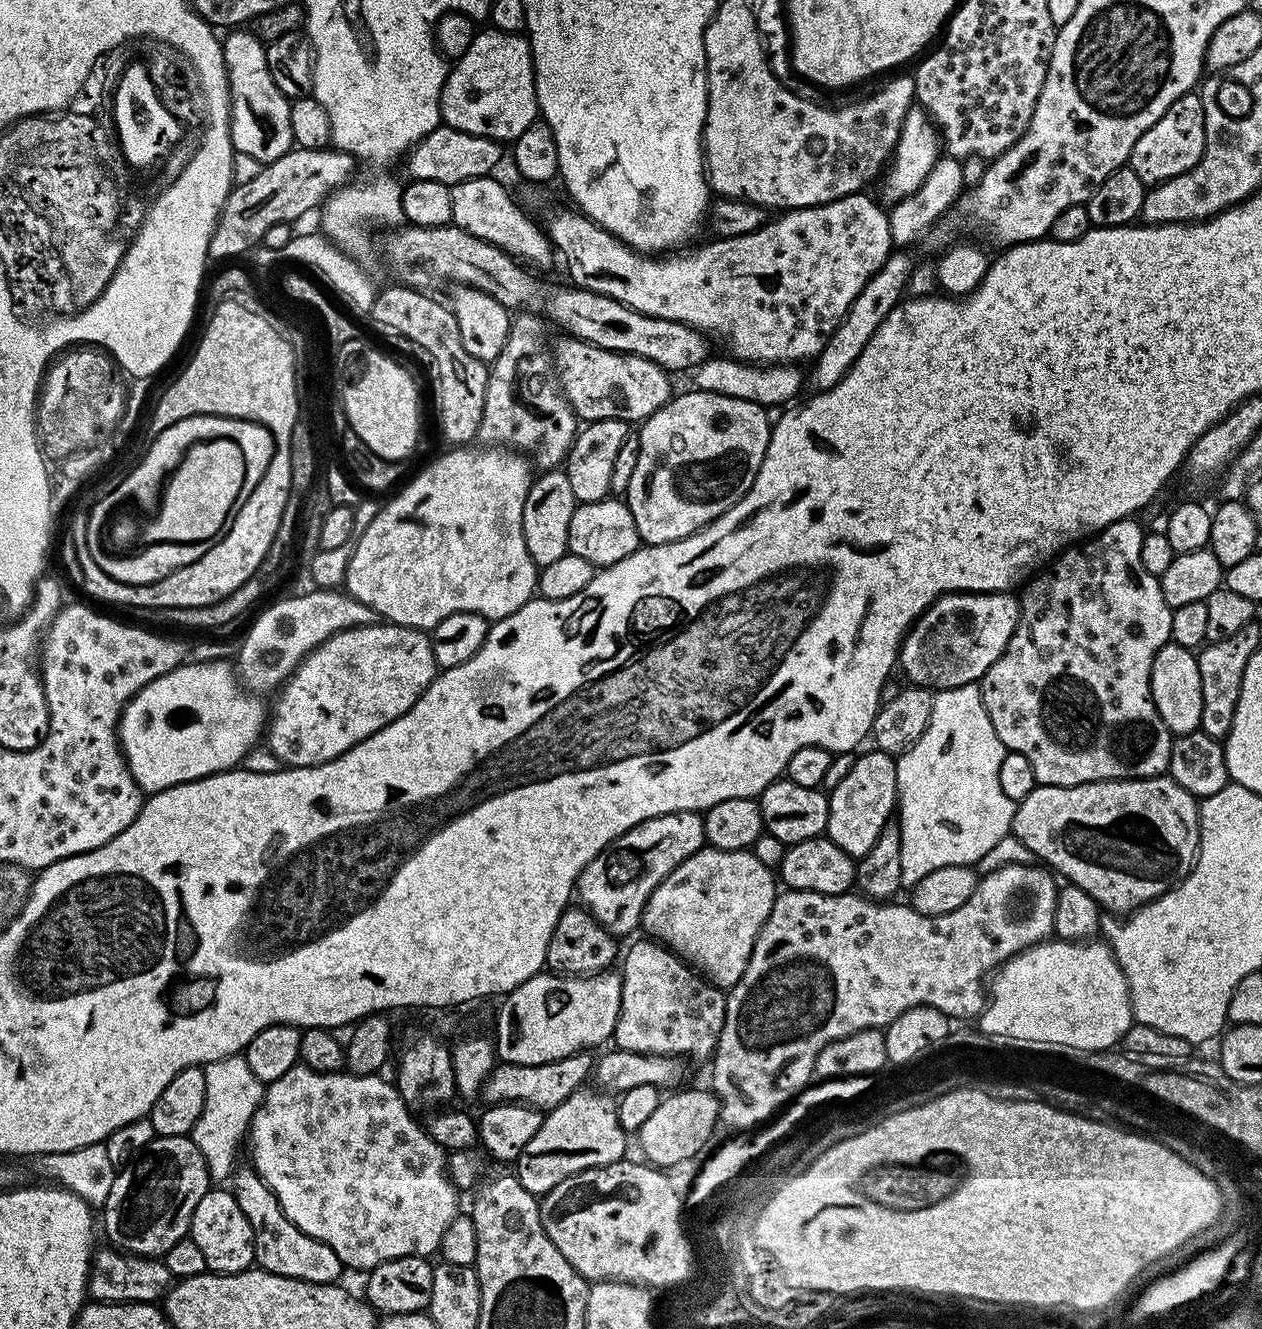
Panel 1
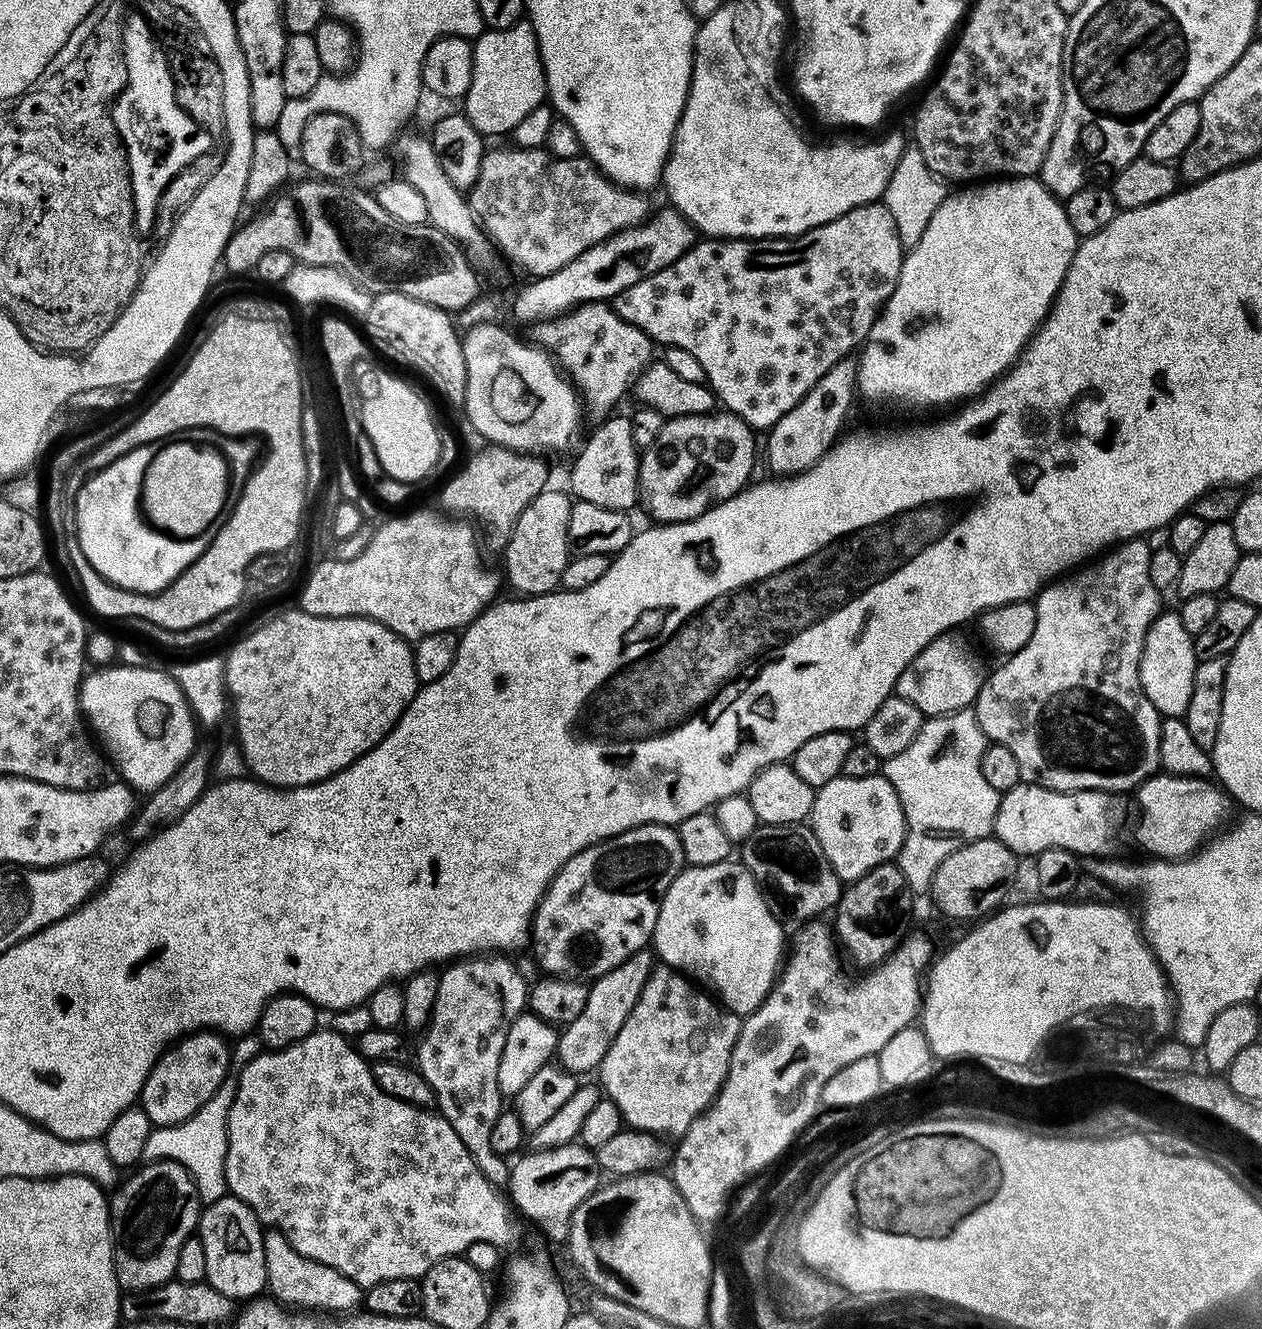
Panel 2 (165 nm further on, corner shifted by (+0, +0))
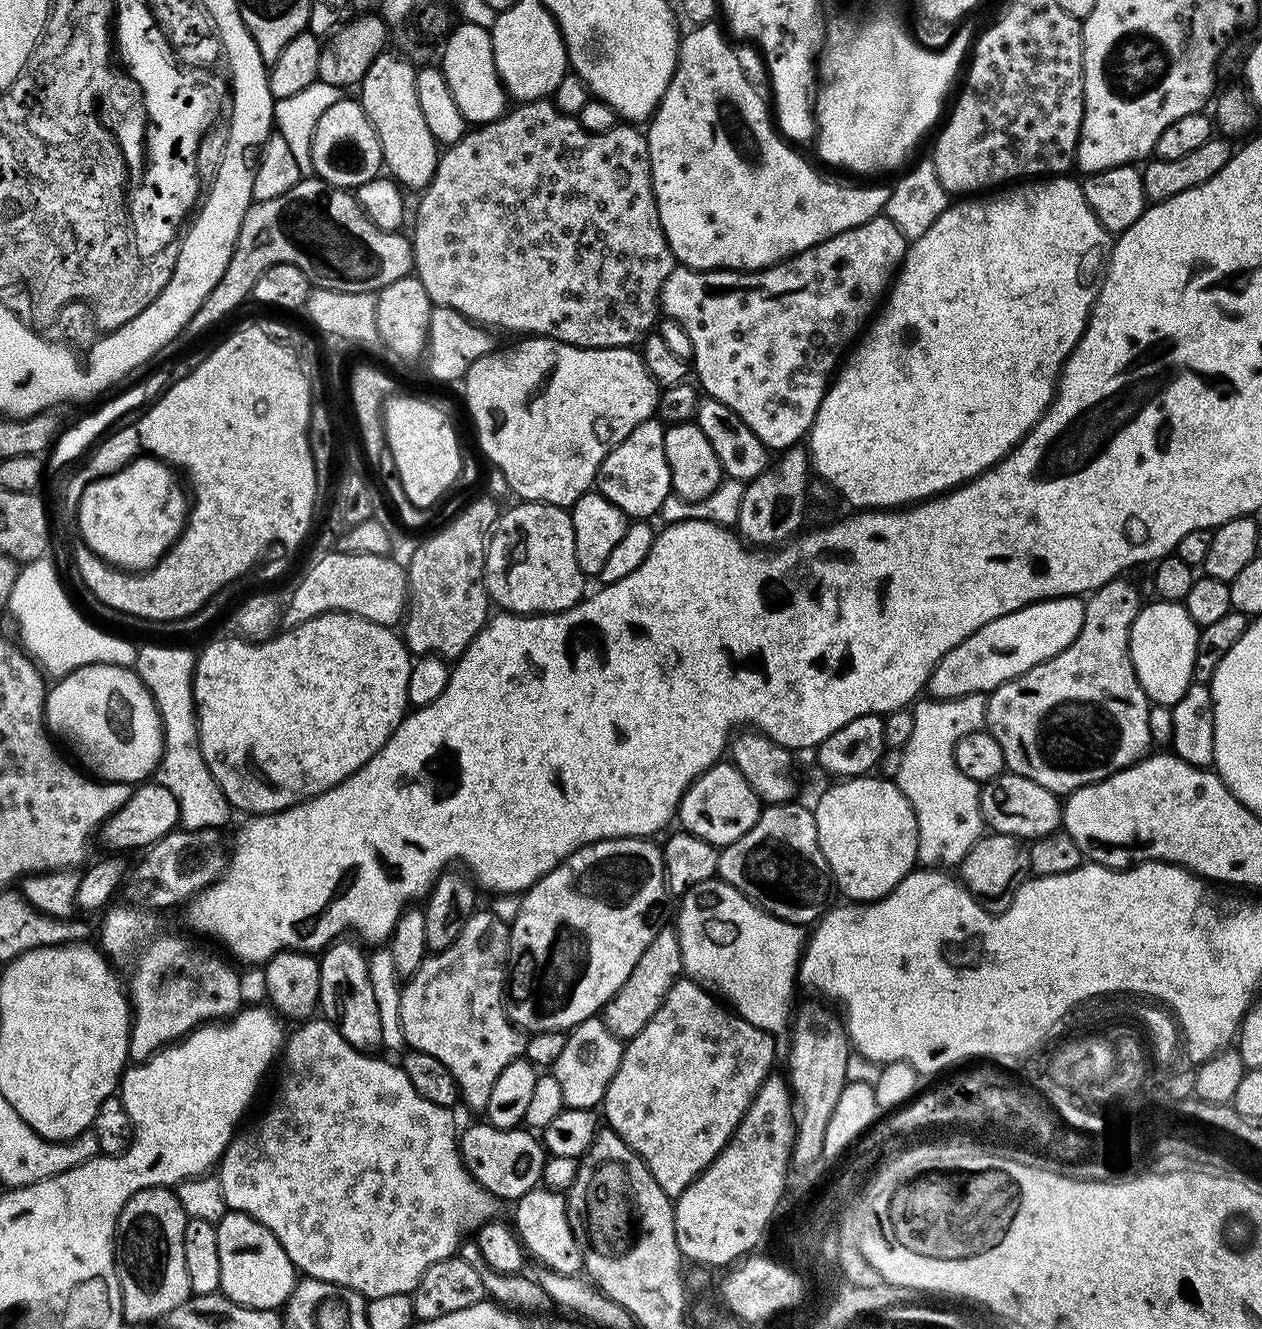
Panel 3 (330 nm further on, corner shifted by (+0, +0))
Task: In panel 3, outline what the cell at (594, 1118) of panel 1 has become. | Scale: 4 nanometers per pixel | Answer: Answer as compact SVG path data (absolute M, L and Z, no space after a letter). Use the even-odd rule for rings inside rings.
M545 1186L532 1188L525 1196L515 1201L516 1226L514 1232L519 1237L523 1250L532 1256L549 1272L577 1275L583 1269L582 1254L578 1242L568 1222L568 1206L565 1197L559 1191Z

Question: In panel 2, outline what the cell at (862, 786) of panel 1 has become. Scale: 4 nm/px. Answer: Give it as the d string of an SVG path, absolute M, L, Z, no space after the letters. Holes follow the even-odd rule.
M842 774L838 778L826 782L826 786L816 789L810 827L816 833L830 866L844 882L862 878L862 874L874 870L874 866L895 861L904 844L904 835L908 833L902 802L898 798L894 786L890 786L890 782L883 774L877 774L870 778L850 778Z

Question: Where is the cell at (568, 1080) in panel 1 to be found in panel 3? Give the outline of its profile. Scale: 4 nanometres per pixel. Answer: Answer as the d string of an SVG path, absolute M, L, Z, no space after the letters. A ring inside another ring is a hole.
M661 927L656 933L654 942L650 942L642 958L638 958L638 966L634 966L630 978L622 982L622 986L602 1009L602 1019L609 1032L619 1036L624 1042L638 1035L650 1022L650 1018L654 1018L658 1006L662 1006L668 991L676 985L677 980L681 979L682 971L681 948L675 927Z

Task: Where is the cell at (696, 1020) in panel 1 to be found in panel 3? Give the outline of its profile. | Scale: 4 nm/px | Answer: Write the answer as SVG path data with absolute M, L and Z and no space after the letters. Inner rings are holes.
M681 978L668 991L654 1018L624 1044L620 1065L602 1101L608 1119L605 1121L630 1150L640 1155L650 1174L654 1174L654 1182L670 1198L680 1196L736 1132L756 1091L773 1071L776 1044L772 1040L769 1033L725 1007L707 987L691 978Z

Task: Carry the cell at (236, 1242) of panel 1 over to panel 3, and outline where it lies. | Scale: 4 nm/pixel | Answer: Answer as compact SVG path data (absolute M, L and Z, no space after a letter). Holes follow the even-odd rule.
M231 1210L225 1211L223 1218L217 1220L215 1226L218 1234L218 1258L222 1269L220 1291L224 1293L224 1296L242 1306L250 1306L258 1310L283 1309L297 1284L298 1269L290 1262L286 1250L282 1250L278 1238L274 1238L274 1234L270 1230L266 1230L266 1226L262 1226L262 1222Z

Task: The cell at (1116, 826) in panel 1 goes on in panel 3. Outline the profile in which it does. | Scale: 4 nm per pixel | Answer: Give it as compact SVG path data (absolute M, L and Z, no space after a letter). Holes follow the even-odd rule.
M1007 770L998 778L988 780L982 785L980 813L985 825L993 833L1017 836L1025 842L1057 831L1062 824L1062 804L1057 793L1046 790L1046 786L1038 786L1038 782L1030 782L1030 778L1022 778Z

